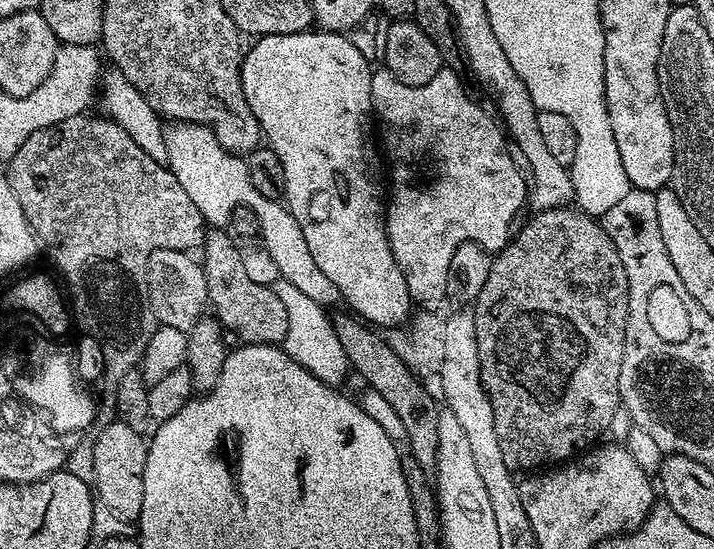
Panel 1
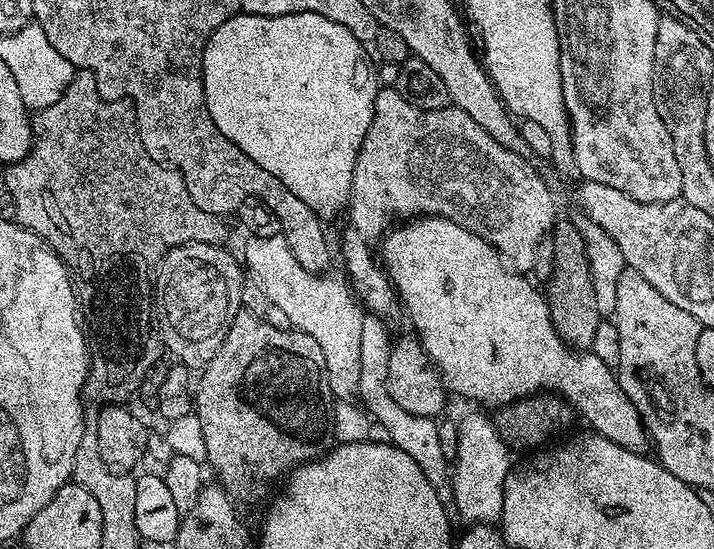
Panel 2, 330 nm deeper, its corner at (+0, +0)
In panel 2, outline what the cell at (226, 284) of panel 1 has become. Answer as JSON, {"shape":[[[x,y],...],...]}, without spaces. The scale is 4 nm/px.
{"shape":[[[241,310],[234,318],[230,330],[226,334],[226,342],[218,350],[216,357],[205,366],[199,373],[198,383],[194,388],[194,411],[198,422],[202,422],[202,434],[206,438],[206,454],[208,455],[206,464],[216,471],[215,479],[221,488],[225,488],[232,497],[233,501],[240,500],[260,500],[268,492],[268,487],[281,478],[287,477],[292,469],[299,464],[307,464],[309,460],[318,460],[323,457],[325,452],[331,452],[334,447],[334,410],[332,405],[334,397],[330,390],[328,381],[328,371],[326,370],[326,358],[322,354],[322,346],[310,338],[310,334],[298,332],[286,328],[275,329],[270,323],[261,317]]]}

